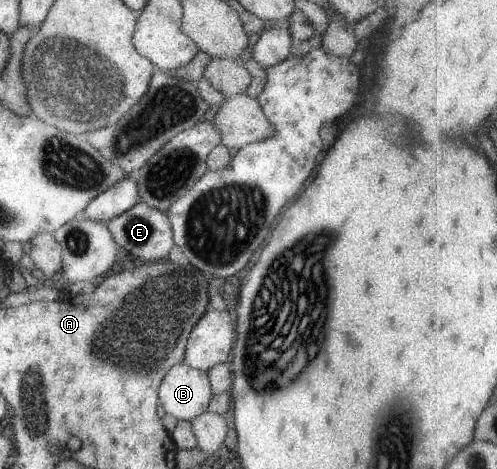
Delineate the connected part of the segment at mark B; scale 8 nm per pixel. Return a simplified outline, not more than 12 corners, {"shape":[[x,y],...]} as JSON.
{"shape":[[174,364],[158,386],[158,404],[177,421],[207,410],[206,371]]}

